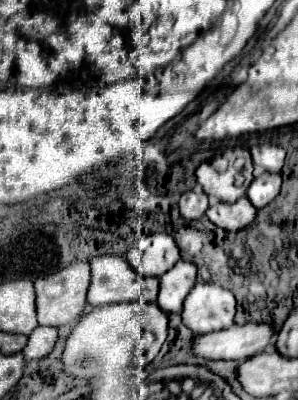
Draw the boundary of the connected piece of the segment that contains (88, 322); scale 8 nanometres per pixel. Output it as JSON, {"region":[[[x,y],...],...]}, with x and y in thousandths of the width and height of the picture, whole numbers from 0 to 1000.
{"region":[[[403,755],[342,770],[309,770],[282,785],[242,835],[228,840],[221,875],[208,885],[215,925],[255,945],[315,945],[369,920],[423,920],[477,895],[490,910],[537,880],[564,825],[564,790],[523,755]]]}

